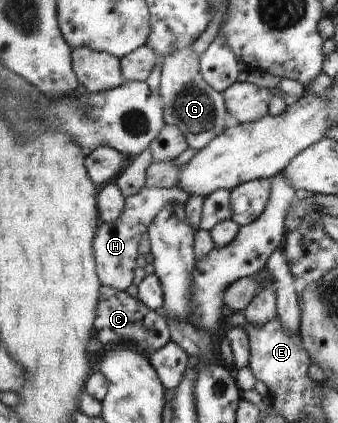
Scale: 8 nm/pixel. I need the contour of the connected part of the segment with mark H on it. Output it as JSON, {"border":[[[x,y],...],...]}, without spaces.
{"border":[[[144,185],[139,192],[125,199],[125,204],[119,218],[109,224],[98,226],[93,244],[95,258],[97,259],[98,278],[103,285],[126,291],[133,282],[135,272],[135,258],[139,256],[139,240],[154,224],[162,208],[171,201],[185,206],[190,199],[189,194],[183,188],[162,189],[156,186]]]}

